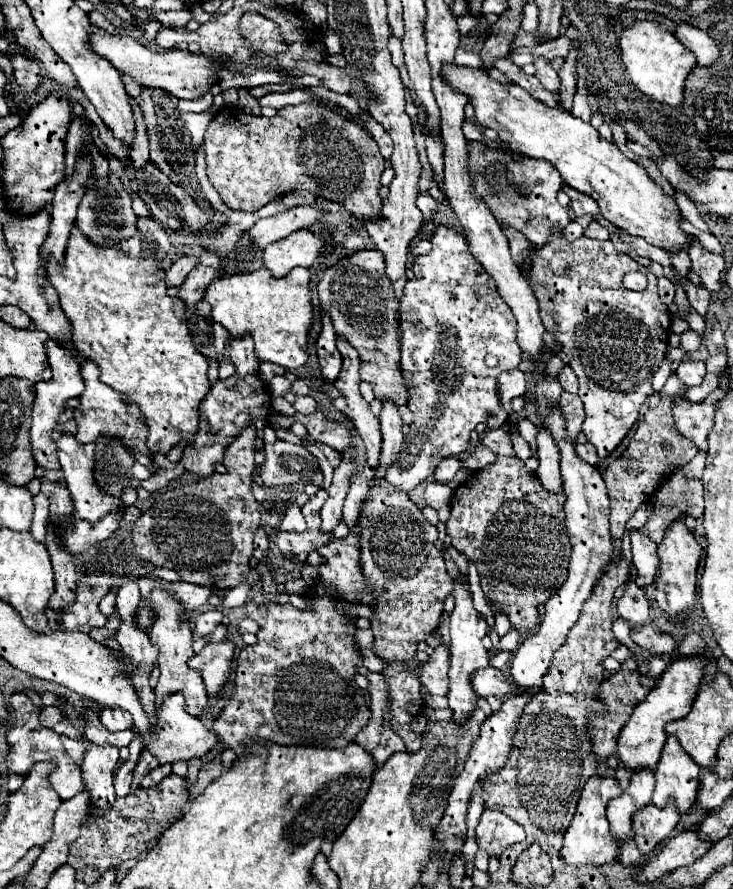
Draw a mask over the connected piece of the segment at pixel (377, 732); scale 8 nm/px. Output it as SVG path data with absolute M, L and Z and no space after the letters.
M367 674L369 680L369 694L371 694L371 720L361 730L361 734L355 736L355 742L371 752L377 766L381 766L391 754L403 752L405 744L403 740L393 732L389 724L389 702L387 702L387 684L381 674Z

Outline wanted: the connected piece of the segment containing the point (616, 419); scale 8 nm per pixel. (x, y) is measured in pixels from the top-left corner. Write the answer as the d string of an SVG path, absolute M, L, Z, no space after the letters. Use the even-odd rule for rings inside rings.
M553 228L553 234L547 244L539 246L533 258L533 278L531 288L539 300L541 320L547 330L553 332L557 342L563 346L563 352L569 358L569 366L579 378L579 398L585 404L587 418L583 422L583 432L587 440L597 448L601 460L605 460L627 436L633 424L639 418L641 404L647 396L653 394L651 380L657 372L665 352L667 352L667 336L671 326L671 314L665 304L661 304L657 296L657 278L649 272L649 268L641 268L629 254L621 252L621 262L607 248L613 242L601 240L565 240L561 228ZM629 270L645 272L649 278L647 294L631 292L623 286L623 276Z

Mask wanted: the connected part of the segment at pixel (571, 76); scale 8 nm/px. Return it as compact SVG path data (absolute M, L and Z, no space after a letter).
M571 48L569 54L565 56L565 64L559 70L559 80L561 80L561 108L565 112L571 112L573 106L573 96L575 96L575 86L577 86L577 72L575 72L575 64L577 64L577 48Z

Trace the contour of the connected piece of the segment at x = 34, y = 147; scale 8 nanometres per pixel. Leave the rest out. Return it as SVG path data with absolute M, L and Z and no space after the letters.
M51 90L45 100L35 104L25 120L1 138L5 152L1 176L9 206L17 214L31 214L49 206L53 186L65 176L65 136L73 120L73 102L61 90Z

